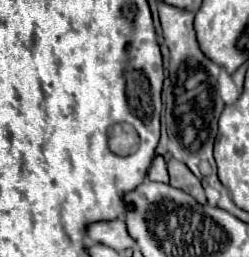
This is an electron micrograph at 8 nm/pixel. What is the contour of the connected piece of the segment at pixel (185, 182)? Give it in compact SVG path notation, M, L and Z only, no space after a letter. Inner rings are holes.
M171 158L167 162L167 166L169 166L169 176L171 176L171 182L169 182L171 186L175 186L175 188L179 188L179 190L183 190L187 194L191 194L197 202L207 204L207 198L205 198L201 180L183 162Z

